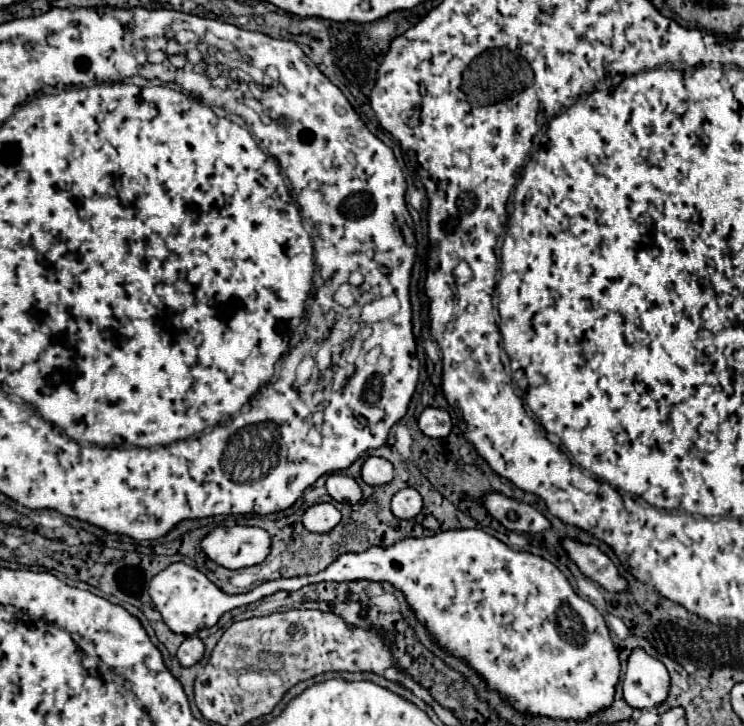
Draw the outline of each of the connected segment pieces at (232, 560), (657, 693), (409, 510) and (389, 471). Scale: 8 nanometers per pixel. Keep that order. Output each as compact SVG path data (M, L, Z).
M217 527L209 533L203 543L207 557L227 569L243 569L259 565L271 549L271 537L259 527Z
M641 647L633 649L623 679L623 699L637 709L653 709L665 701L667 693L667 667L659 659L645 653Z
M413 487L397 491L395 497L393 497L393 501L391 501L391 511L399 519L411 519L421 509L423 509L423 499L421 499L419 491L413 489Z
M369 457L363 463L361 477L371 487L387 485L393 479L393 465L387 459L383 459L383 457Z

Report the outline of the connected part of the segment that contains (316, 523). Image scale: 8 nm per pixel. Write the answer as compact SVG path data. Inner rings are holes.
M317 503L309 507L301 519L307 531L329 533L341 521L341 513L331 503Z

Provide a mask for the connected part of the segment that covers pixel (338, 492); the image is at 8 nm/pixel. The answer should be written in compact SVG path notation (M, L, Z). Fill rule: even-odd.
M333 473L327 479L327 491L329 495L339 501L339 503L349 503L349 505L357 505L363 497L361 487L357 485L357 481L349 475L343 473Z

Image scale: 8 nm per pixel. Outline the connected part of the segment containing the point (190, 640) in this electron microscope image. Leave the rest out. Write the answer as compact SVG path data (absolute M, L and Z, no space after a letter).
M189 635L189 637L181 643L181 647L179 647L179 651L177 651L177 659L179 659L179 663L181 663L183 667L191 667L191 665L195 665L195 663L203 657L203 653L205 653L203 641L201 641L197 635Z

